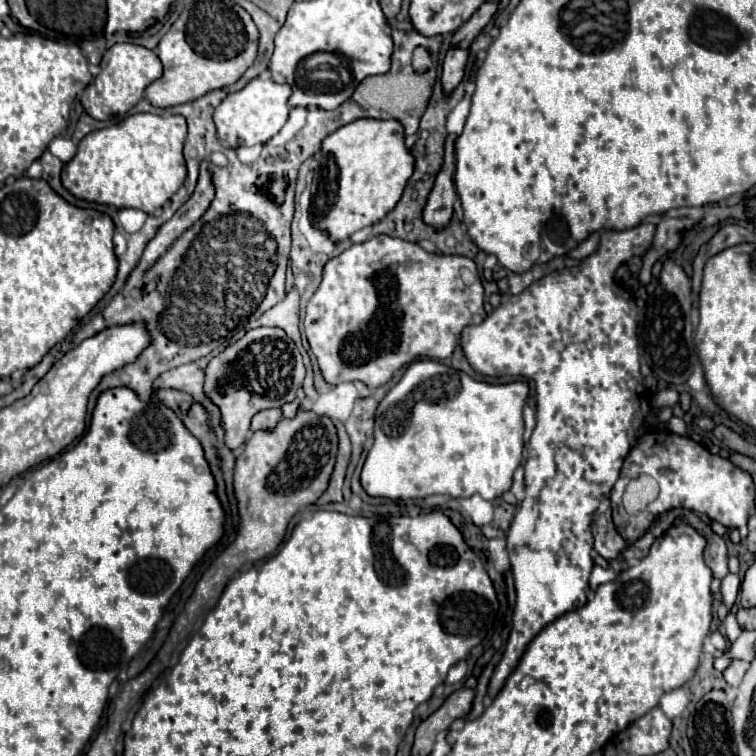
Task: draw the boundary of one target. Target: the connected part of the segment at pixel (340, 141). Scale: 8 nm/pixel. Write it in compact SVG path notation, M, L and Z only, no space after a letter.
M361 118L355 120L331 136L325 138L323 150L319 156L319 174L311 182L311 222L315 228L325 230L333 242L349 238L353 232L379 222L393 206L399 202L403 188L413 174L415 162L411 152L405 148L403 126L397 120L373 120Z

